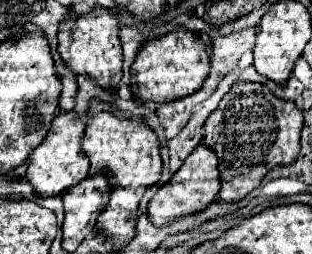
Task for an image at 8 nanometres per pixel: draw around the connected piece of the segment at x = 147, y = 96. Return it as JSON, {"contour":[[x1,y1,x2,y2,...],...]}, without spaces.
{"contour":[[177,28,157,40,149,40,139,50,131,66,131,92,141,102,173,102,189,94,195,94,209,76,209,54,203,42,199,42,185,28]]}

